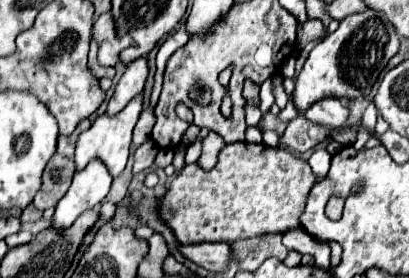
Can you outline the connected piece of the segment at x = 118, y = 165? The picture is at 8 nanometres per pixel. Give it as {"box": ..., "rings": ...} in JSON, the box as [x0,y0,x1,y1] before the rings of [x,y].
{"box":[75,94,143,176],"rings":[[[137,94],[119,114],[115,114],[115,116],[107,116],[107,114],[97,116],[97,120],[91,124],[91,128],[79,136],[77,150],[75,150],[77,170],[83,170],[89,160],[101,158],[107,164],[111,176],[119,176],[123,172],[125,164],[127,164],[129,148],[131,148],[131,134],[133,134],[133,128],[135,128],[137,120],[139,120],[141,110],[143,110],[143,96]]]}

